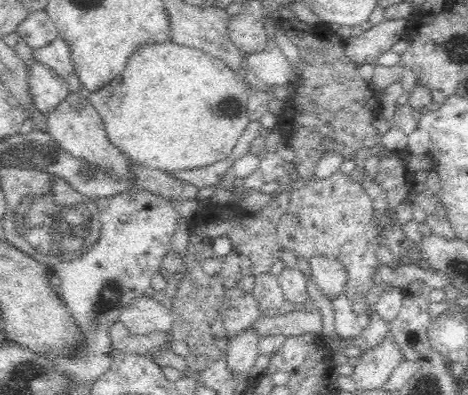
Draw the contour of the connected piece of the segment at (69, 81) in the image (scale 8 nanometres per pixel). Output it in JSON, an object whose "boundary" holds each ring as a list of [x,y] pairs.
{"boundary":[[[57,38],[44,48],[33,50],[32,56],[40,64],[51,68],[57,76],[65,80],[69,90],[83,93],[82,85],[74,70],[69,47],[61,38]]]}

